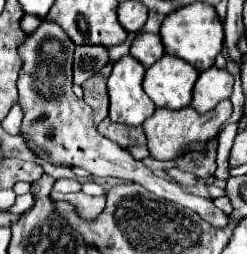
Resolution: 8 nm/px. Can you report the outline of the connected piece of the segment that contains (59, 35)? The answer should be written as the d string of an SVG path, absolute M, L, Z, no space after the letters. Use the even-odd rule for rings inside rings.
M43 20L43 24L37 28L35 34L27 36L25 44L21 44L19 52L23 58L23 70L17 82L19 104L23 106L23 112L25 112L21 134L29 134L31 140L37 146L41 146L55 162L61 162L61 164L67 162L71 166L79 166L93 176L115 176L115 178L141 184L143 188L149 188L149 192L157 194L159 198L165 198L169 202L181 204L197 212L213 228L219 228L219 230L227 228L231 218L225 212L221 212L211 198L189 194L185 192L183 186L169 182L165 178L157 178L147 166L143 166L143 162L135 160L127 150L113 144L111 140L105 140L95 130L93 110L71 92L73 50L75 50L75 44L65 36L65 32L57 24L47 20Z

